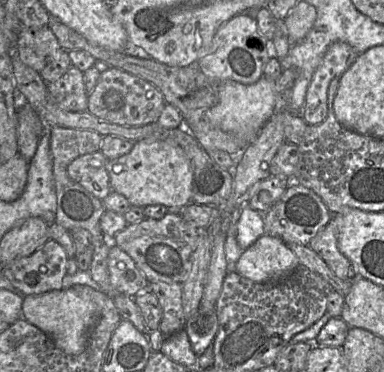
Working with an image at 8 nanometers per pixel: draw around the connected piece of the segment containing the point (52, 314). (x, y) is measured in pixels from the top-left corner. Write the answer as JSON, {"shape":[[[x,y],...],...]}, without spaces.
{"shape":[[[62,288],[25,296],[22,303],[22,318],[48,335],[66,354],[78,355],[86,347],[88,334],[98,319],[98,310],[88,296],[82,296],[73,288]]]}

